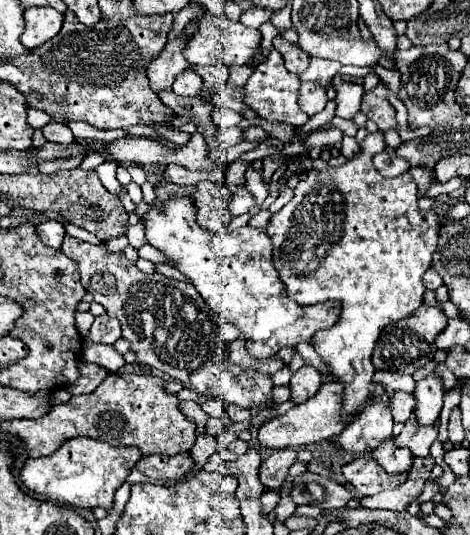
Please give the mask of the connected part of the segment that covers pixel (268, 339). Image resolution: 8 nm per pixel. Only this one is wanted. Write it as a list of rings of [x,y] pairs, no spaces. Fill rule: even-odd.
[[[190,196],[170,198],[162,212],[150,204],[146,238],[176,262],[176,268],[192,280],[214,312],[220,312],[246,334],[246,350],[252,358],[270,358],[284,346],[294,348],[300,342],[310,342],[318,330],[332,328],[340,318],[338,300],[304,306],[288,296],[272,266],[272,242],[266,232],[244,226],[226,236],[210,234],[198,226],[196,206]]]

